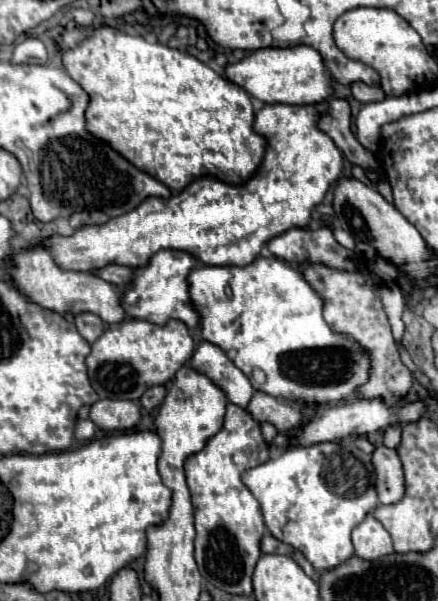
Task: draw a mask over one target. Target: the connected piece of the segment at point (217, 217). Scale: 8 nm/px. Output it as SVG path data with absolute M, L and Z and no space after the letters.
M286 104L264 106L264 108L256 114L254 132L260 134L260 136L264 136L264 138L268 140L268 146L266 146L266 152L264 152L264 158L262 158L258 170L254 172L254 176L252 176L250 180L246 180L244 184L236 184L236 186L234 186L234 184L222 182L222 180L218 180L218 178L214 178L214 176L202 176L202 178L196 178L192 184L188 184L188 186L186 186L182 192L178 192L176 196L170 196L168 200L152 196L152 198L146 198L138 208L134 208L134 210L130 210L130 212L126 212L126 214L122 214L122 216L116 216L116 218L108 220L106 224L84 226L84 228L76 230L72 236L52 236L52 238L48 240L48 248L50 248L52 256L54 256L54 260L56 260L58 266L62 266L64 270L82 270L82 272L92 272L92 270L102 268L102 266L108 266L108 264L120 264L120 266L134 268L134 266L146 266L146 262L148 262L148 260L152 258L152 254L156 254L158 250L174 248L174 250L190 252L196 260L200 260L202 264L208 264L208 266L246 266L246 262L252 262L252 260L258 256L258 252L262 250L262 246L264 246L270 238L274 238L274 236L278 236L278 234L282 234L282 232L286 232L286 230L290 230L290 228L304 228L304 226L310 222L310 212L312 212L312 208L322 202L322 198L324 198L326 190L330 188L330 184L342 174L342 154L340 154L340 150L338 150L336 144L330 140L330 136L326 136L324 132L320 132L320 130L316 128L316 120L318 120L322 114L324 114L324 106L322 106L322 104L316 104L316 106L286 106Z

